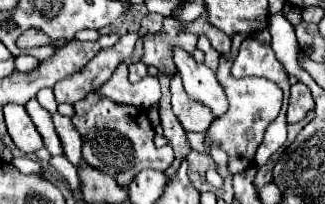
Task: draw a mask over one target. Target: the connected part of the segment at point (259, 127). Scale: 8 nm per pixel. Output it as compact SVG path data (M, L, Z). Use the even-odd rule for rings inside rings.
M221 57L219 69L215 73L219 83L223 83L223 91L229 99L229 111L211 123L211 127L207 131L207 149L209 149L209 141L215 141L217 145L221 145L229 155L229 167L233 167L233 173L241 173L253 165L255 151L263 141L263 133L265 133L267 125L271 121L275 121L275 117L279 115L283 95L281 95L281 89L277 87L277 83L273 83L265 77L235 79L229 71L231 63L233 63L233 59Z

